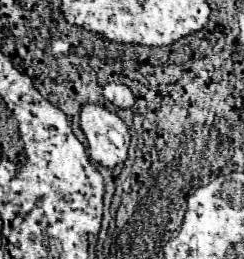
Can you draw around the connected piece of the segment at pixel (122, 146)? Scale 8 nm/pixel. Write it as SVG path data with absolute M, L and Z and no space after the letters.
M82 105L82 131L90 145L90 159L108 169L126 161L130 133L124 121L100 105Z

